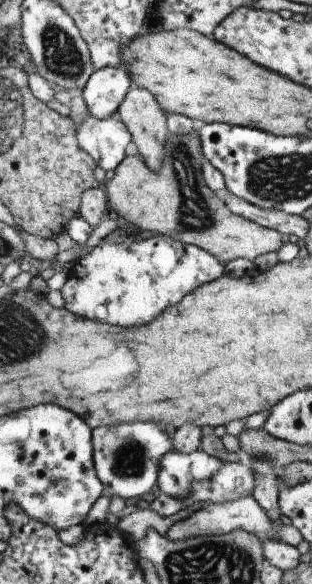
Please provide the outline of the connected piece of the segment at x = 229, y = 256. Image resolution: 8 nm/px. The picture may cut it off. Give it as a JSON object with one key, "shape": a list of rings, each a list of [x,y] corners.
{"shape":[[[171,136],[165,143],[165,156],[158,171],[153,171],[142,156],[126,157],[116,168],[114,178],[105,181],[110,209],[137,229],[166,235],[178,242],[208,251],[220,264],[243,258],[254,260],[258,254],[277,252],[285,241],[275,230],[261,227],[227,209],[200,176],[198,137]]]}

